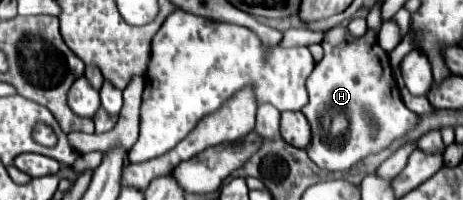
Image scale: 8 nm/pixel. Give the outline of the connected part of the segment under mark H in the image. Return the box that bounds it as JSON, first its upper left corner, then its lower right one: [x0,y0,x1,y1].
[302,27,420,171]

